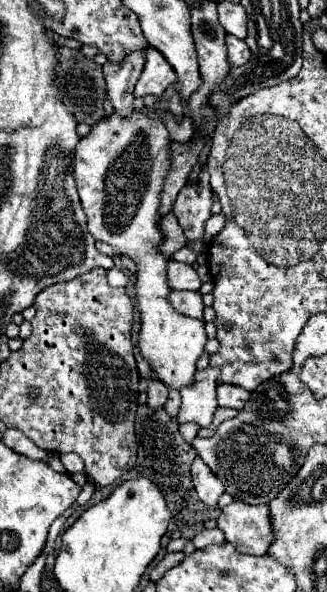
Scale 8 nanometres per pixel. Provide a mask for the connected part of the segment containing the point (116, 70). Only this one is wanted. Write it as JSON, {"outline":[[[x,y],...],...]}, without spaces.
{"outline":[[[145,49],[127,53],[121,63],[105,63],[103,65],[103,73],[107,79],[107,95],[111,99],[115,113],[119,113],[121,117],[129,117],[135,111],[133,87],[145,65],[143,51]]]}

